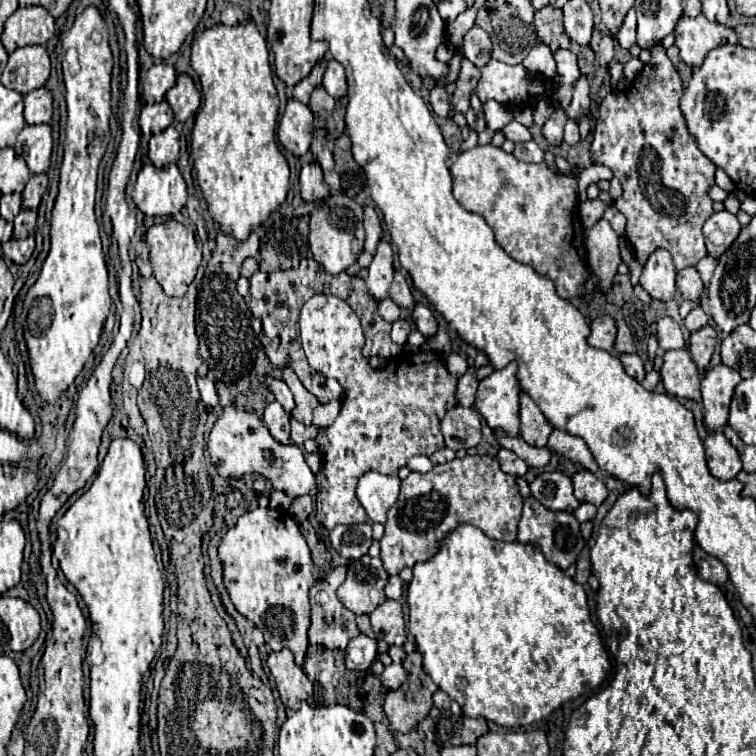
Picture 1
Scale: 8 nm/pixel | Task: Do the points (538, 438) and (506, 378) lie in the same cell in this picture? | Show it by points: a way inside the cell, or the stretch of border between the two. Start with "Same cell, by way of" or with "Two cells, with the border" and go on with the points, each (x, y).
Two cells, with the border (519, 435), (520, 394), (523, 391)

